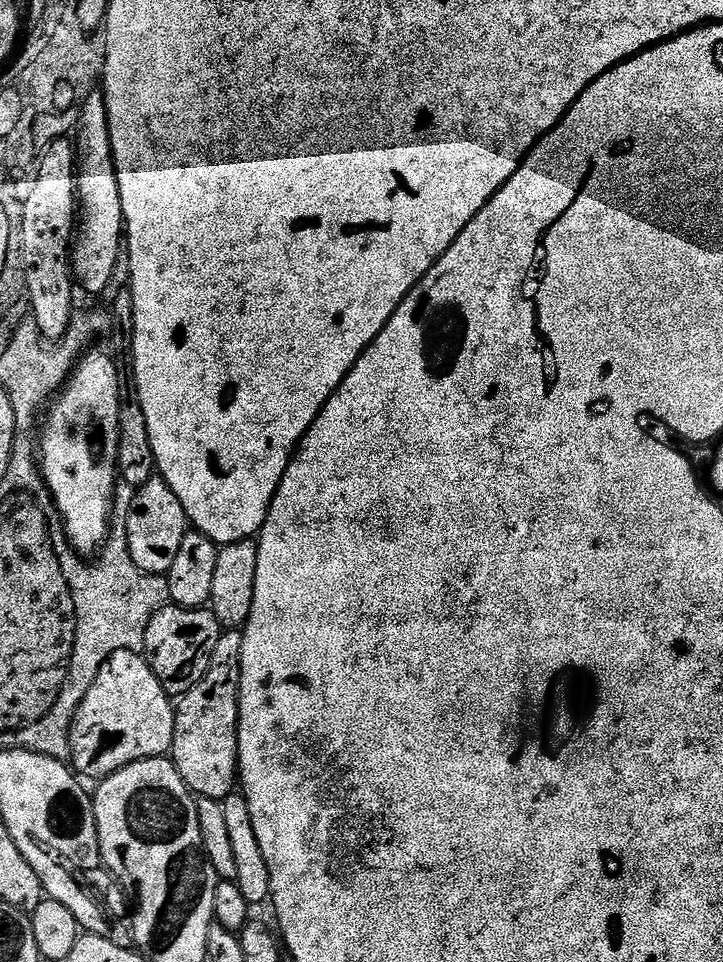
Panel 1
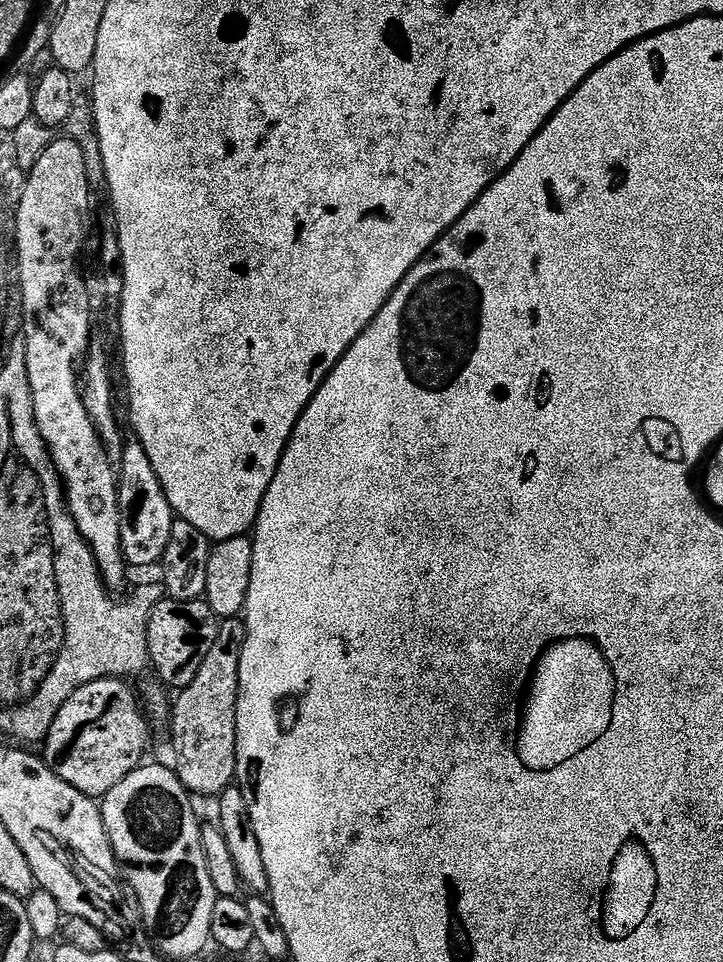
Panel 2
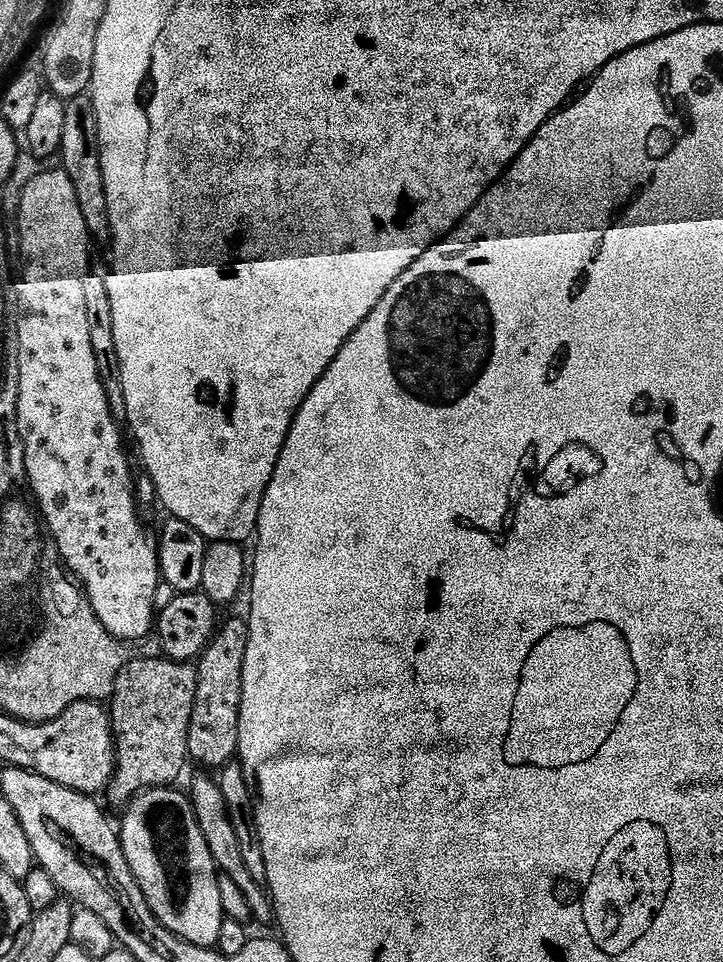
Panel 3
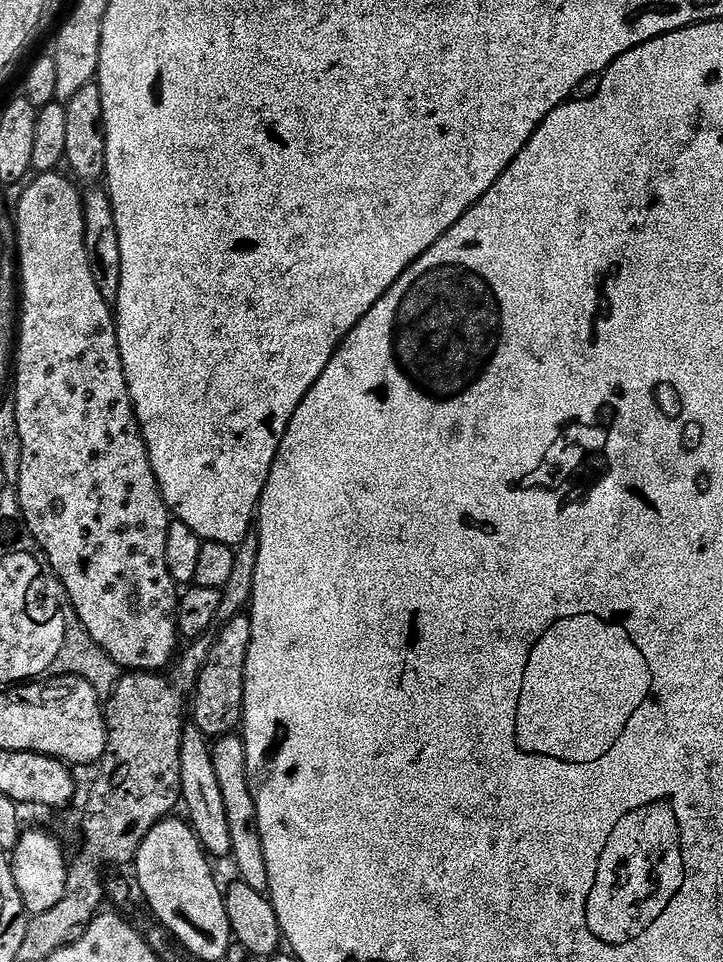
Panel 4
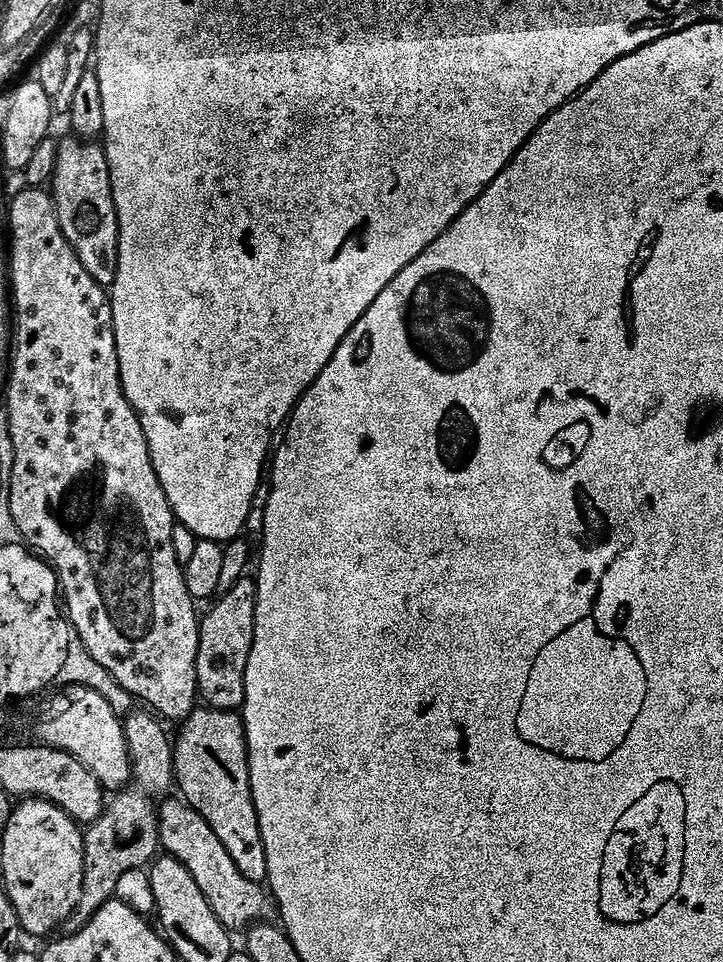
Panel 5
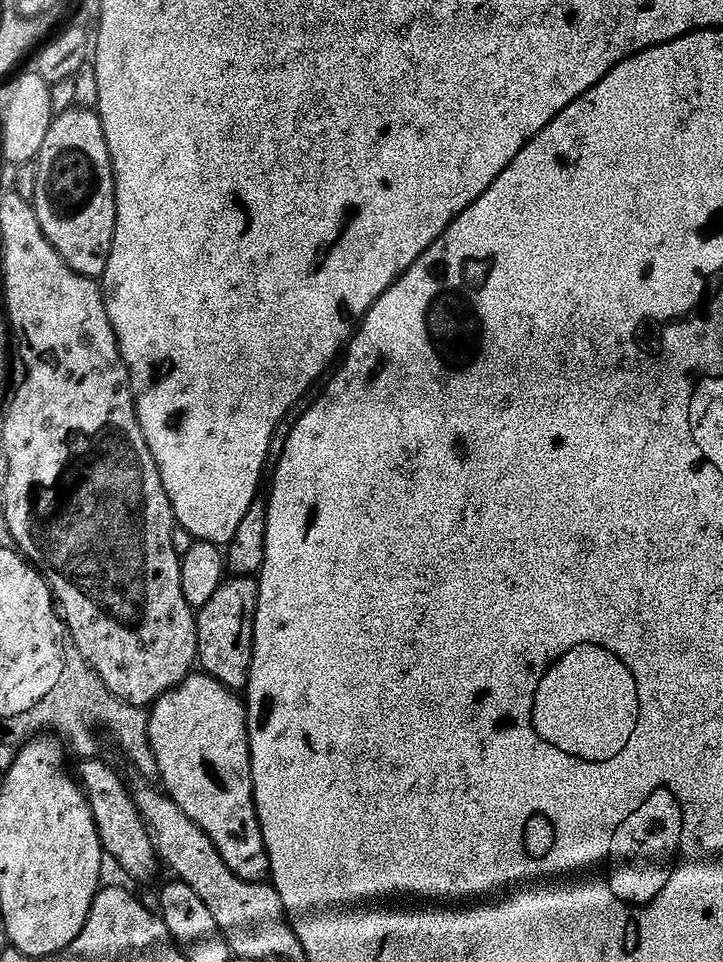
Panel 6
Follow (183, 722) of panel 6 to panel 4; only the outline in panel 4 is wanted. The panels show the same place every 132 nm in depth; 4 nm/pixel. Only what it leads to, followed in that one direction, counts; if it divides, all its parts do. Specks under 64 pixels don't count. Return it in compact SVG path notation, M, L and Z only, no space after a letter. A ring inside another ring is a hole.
M229 734L219 737L212 750L214 770L218 770L218 782L222 782L222 798L226 798L226 810L230 818L231 859L236 860L236 868L241 881L256 882L266 870L266 854L262 850L262 834L258 830L258 818L254 798L248 785L246 770L246 746L239 735ZM252 856L256 859L256 868L252 865Z

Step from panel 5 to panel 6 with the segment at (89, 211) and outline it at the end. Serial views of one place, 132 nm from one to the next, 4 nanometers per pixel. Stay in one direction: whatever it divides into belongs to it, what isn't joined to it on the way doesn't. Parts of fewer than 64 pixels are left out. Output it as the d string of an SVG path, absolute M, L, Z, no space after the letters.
M81 108L59 113L53 119L35 162L38 168L37 190L31 202L38 214L42 234L46 234L50 246L54 246L54 250L58 250L58 254L78 274L103 277L106 262L110 262L116 229L116 179L99 115L91 109Z

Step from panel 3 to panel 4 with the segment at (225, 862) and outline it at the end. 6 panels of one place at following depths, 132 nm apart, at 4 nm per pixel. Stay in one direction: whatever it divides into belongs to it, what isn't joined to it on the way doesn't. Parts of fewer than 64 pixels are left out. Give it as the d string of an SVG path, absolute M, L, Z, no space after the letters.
M185 723L184 733L180 739L180 799L185 808L186 819L196 831L200 845L209 857L231 857L230 818L226 810L226 798L222 798L222 782L218 782L218 770L214 770L212 761L213 745L209 737L198 730L194 723Z

